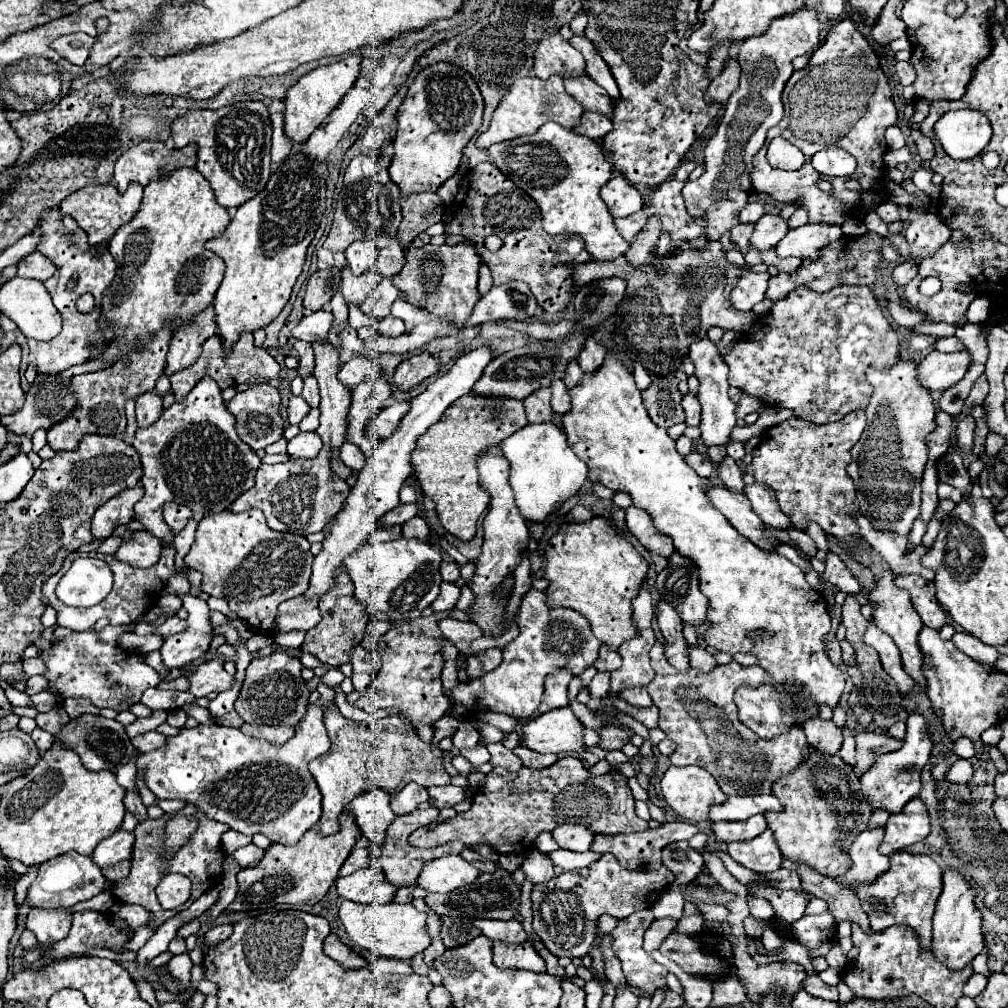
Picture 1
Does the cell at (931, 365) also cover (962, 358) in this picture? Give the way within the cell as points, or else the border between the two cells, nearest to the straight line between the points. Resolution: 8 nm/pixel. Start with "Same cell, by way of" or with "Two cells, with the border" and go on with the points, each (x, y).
Same cell, by way of (946, 360)

